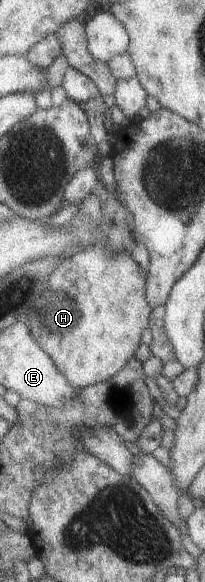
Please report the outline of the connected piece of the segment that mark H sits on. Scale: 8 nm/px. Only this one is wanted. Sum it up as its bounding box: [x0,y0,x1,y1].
[29,242,153,389]

